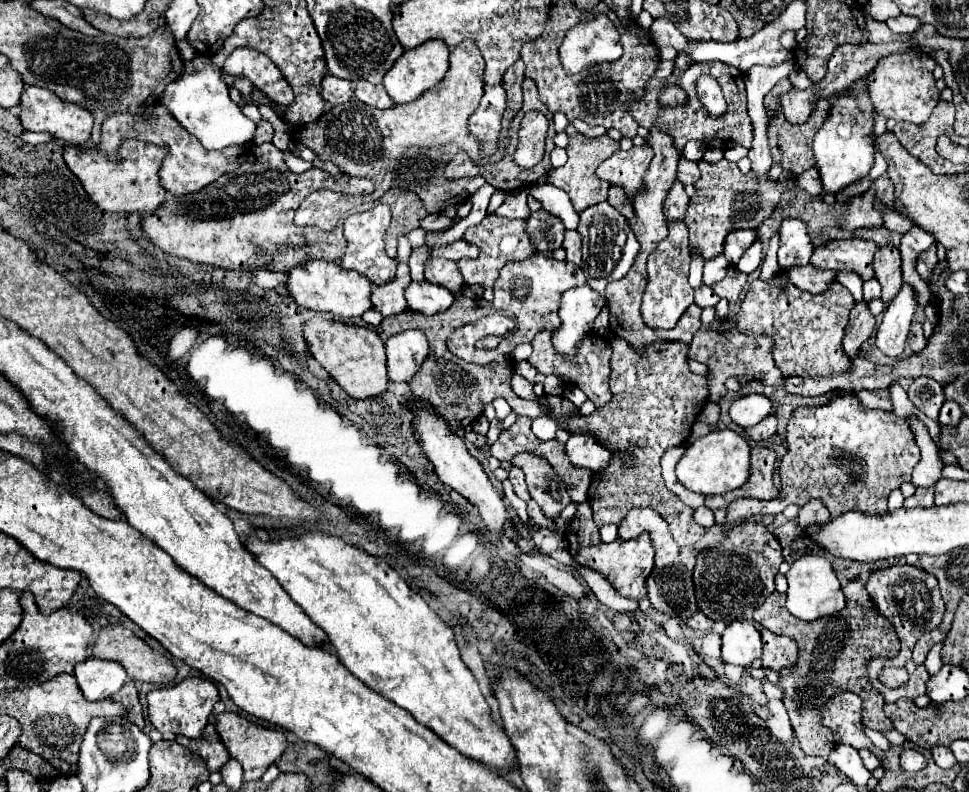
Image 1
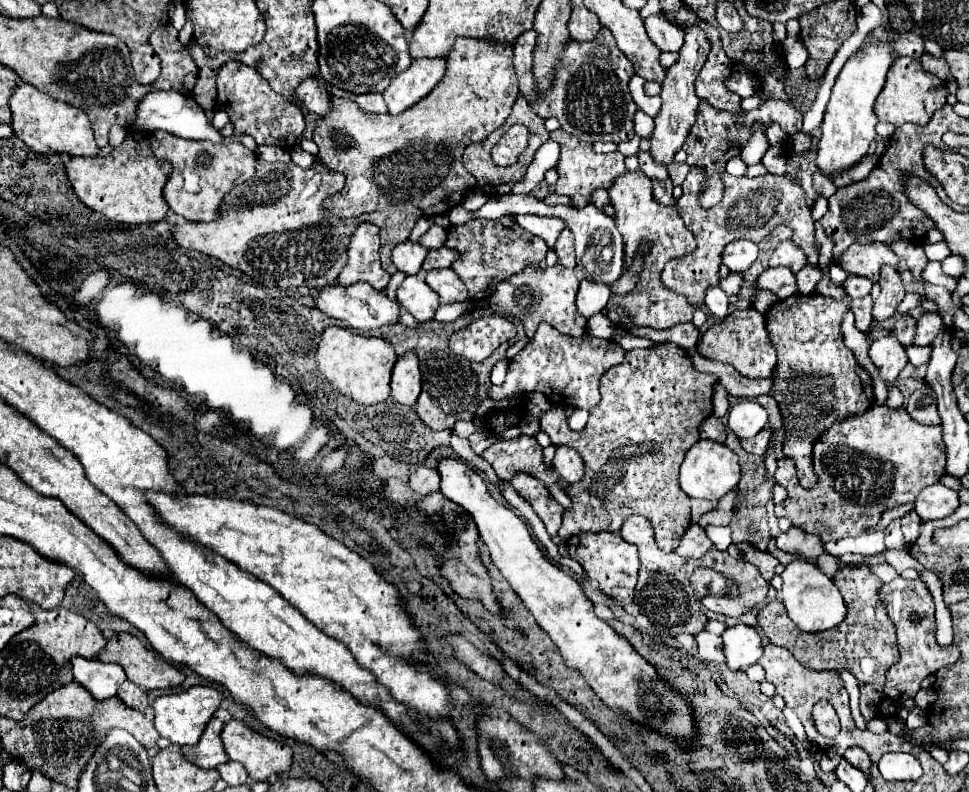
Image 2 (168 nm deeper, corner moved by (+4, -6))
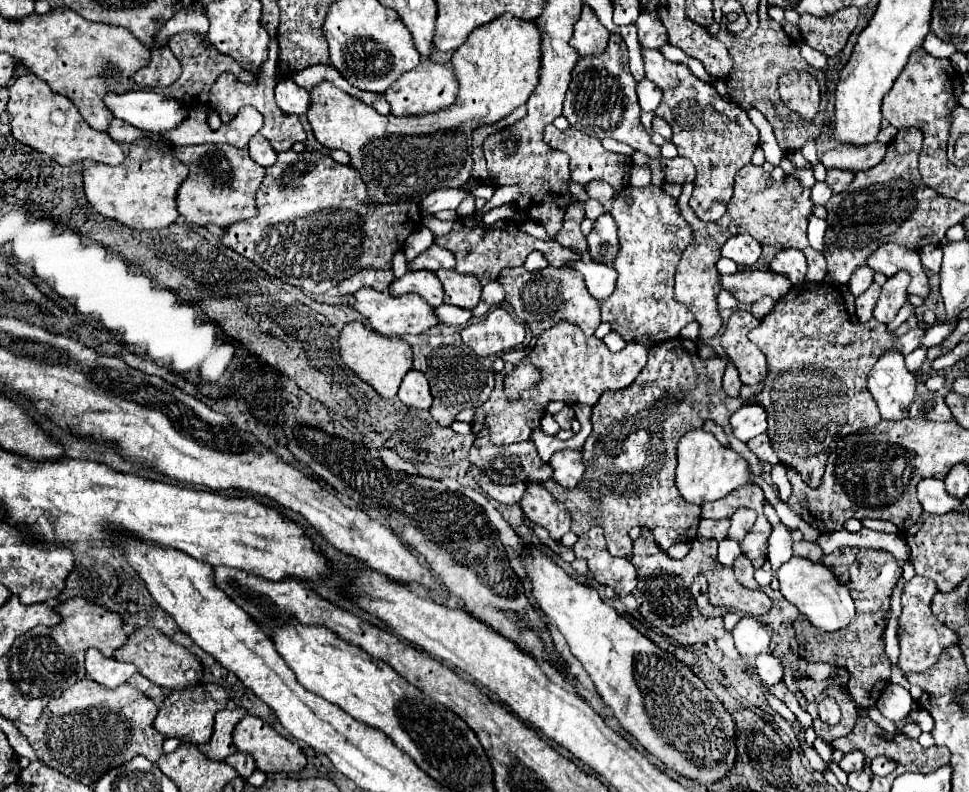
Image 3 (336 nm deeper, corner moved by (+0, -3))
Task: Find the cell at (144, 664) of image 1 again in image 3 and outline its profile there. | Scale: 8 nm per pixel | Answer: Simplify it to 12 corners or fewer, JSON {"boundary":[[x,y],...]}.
{"boundary":[[155,627],[131,633],[115,659],[167,689],[191,689],[203,665]]}

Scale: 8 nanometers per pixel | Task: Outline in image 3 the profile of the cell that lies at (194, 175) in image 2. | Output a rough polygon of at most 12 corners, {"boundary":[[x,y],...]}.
{"boundary":[[231,145],[177,147],[187,223],[257,215],[265,169]]}

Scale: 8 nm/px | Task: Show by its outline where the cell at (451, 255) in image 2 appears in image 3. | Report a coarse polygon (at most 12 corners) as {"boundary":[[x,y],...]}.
{"boundary":[[431,245],[407,263],[417,269],[455,269],[451,251]]}

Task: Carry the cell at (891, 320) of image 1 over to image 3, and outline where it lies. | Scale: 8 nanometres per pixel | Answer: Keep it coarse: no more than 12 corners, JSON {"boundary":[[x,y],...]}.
{"boundary":[[899,351],[869,371],[881,419],[901,421],[917,379]]}

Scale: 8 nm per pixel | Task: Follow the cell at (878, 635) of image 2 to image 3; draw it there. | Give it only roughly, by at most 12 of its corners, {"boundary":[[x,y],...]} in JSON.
{"boundary":[[841,547],[823,565],[855,599],[839,631],[793,623],[799,655],[845,667],[857,707],[889,685],[881,635],[903,569],[883,549]]}

